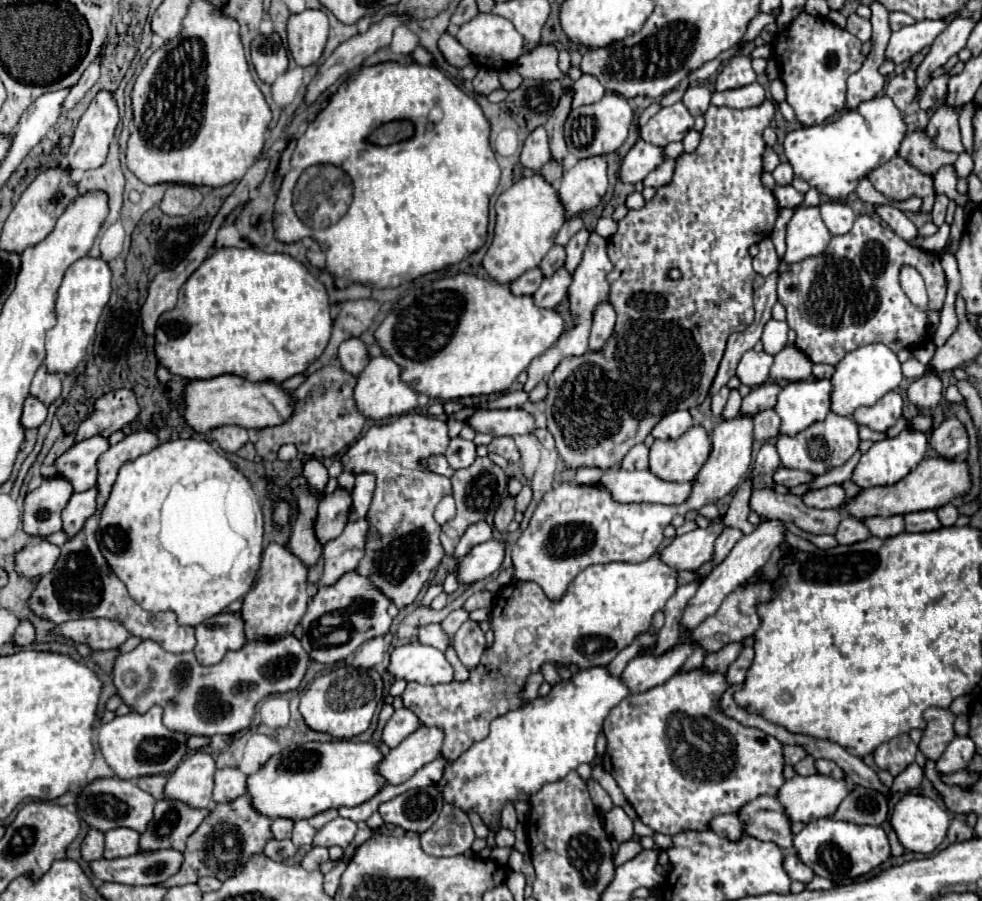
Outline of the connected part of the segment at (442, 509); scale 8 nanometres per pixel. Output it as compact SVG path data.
M451 494L447 495L447 500L441 500L435 508L434 517L442 525L448 517L447 509L456 509L455 500Z

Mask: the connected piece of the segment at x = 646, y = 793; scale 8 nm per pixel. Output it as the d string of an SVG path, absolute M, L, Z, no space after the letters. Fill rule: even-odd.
M692 669L688 673L682 673L678 671L676 675L672 675L672 679L668 679L664 685L658 685L658 687L652 687L644 693L632 693L628 695L624 701L620 701L606 717L604 721L604 735L606 735L606 753L602 757L602 767L616 779L618 787L622 789L622 793L626 795L628 803L636 809L640 821L644 825L648 825L652 831L656 833L664 833L664 835L678 835L678 833L684 833L684 831L706 831L710 829L710 821L716 817L716 815L724 815L724 813L738 813L740 807L744 807L744 803L750 803L752 799L760 797L760 795L772 795L776 797L780 787L786 783L786 777L784 777L784 753L782 753L782 743L776 741L772 735L766 735L762 733L760 729L752 729L752 727L746 727L734 719L730 719L728 715L724 715L724 711L720 711L720 695L730 687L730 683L726 681L726 675L724 673L710 673L706 669Z

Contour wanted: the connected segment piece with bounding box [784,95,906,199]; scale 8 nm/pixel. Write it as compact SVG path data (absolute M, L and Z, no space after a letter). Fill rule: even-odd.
M880 95L864 101L856 109L856 115L854 111L842 109L836 115L828 117L822 125L790 131L784 139L784 145L798 145L798 177L806 179L820 193L832 199L840 199L852 193L858 181L872 169L892 159L898 153L904 135L906 123L900 109L892 103L892 99L888 99L888 95Z

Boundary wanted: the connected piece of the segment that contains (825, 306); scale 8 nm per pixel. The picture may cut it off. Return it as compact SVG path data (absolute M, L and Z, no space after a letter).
M860 215L860 217L854 221L854 227L852 227L846 235L832 237L830 243L828 243L828 247L826 247L826 251L824 251L822 255L810 257L810 259L816 259L816 261L814 261L814 263L812 263L812 261L808 263L808 259L804 259L804 261L800 261L800 263L792 263L792 265L788 267L788 271L782 273L780 279L778 279L778 301L784 305L784 309L786 309L786 313L788 313L788 319L786 319L786 321L788 321L788 327L796 331L796 347L798 347L800 351L804 351L804 353L810 357L810 361L836 365L836 363L840 363L840 361L844 359L844 355L850 353L852 349L858 349L858 347L868 345L868 343L874 343L874 341L882 341L882 343L886 343L894 353L898 353L898 351L904 349L904 347L916 347L916 345L920 345L922 341L928 339L928 329L926 329L926 317L928 317L928 313L926 313L926 311L920 311L916 305L912 305L912 301L910 301L910 299L906 297L906 293L900 289L900 285L898 285L898 271L900 271L900 267L902 267L904 263L916 267L916 269L920 271L920 275L924 277L924 283L926 283L926 289L928 289L928 309L930 309L930 311L940 311L942 305L944 305L944 299L946 299L946 277L944 277L944 269L942 269L942 265L940 265L940 257L938 257L936 253L928 253L928 251L910 247L910 245L908 245L902 237L898 237L890 227L882 225L880 221L876 221L876 219L872 219L872 217Z

